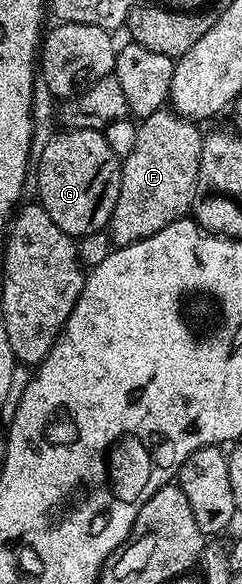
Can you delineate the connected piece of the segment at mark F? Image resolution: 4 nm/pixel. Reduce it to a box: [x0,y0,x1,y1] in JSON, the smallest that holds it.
[108,107,203,245]

